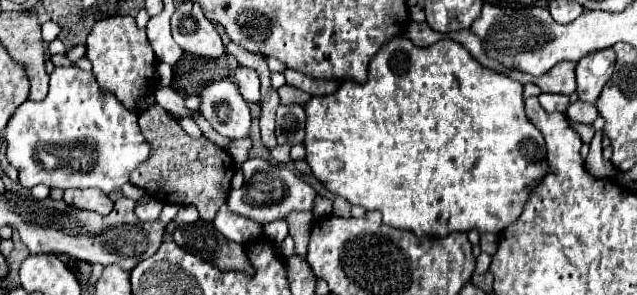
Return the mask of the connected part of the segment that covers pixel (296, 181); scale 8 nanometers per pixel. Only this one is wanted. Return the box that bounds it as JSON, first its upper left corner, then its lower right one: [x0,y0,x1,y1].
[228,159,316,225]

